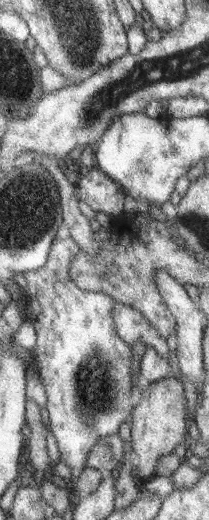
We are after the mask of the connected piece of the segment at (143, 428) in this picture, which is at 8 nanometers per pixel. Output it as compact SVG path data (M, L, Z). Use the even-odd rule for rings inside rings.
M175 376L151 382L143 392L142 399L135 404L132 419L129 421L136 475L145 478L155 476L159 458L173 452L177 445L189 442L185 403L185 387L181 379Z

